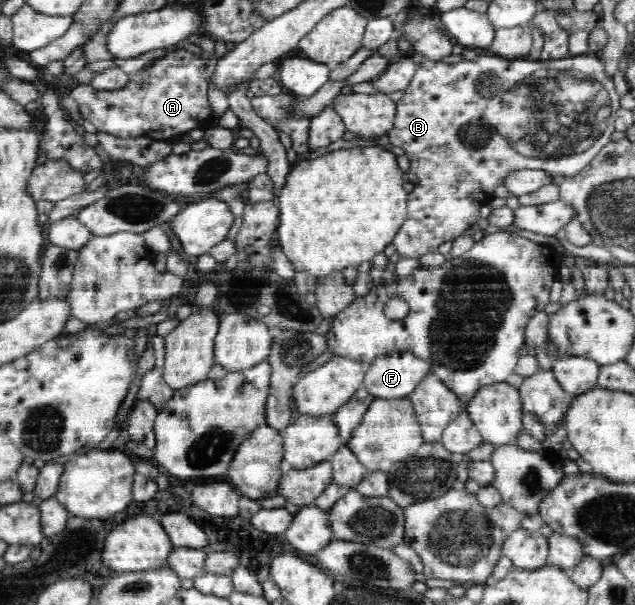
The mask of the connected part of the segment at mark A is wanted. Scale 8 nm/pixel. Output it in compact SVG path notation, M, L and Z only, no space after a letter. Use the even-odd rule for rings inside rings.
M184 49L169 52L151 68L132 75L130 84L120 92L98 92L90 85L75 84L68 93L78 103L83 118L97 131L120 140L151 138L170 141L195 128L210 128L212 118L208 101L208 72L200 55Z

